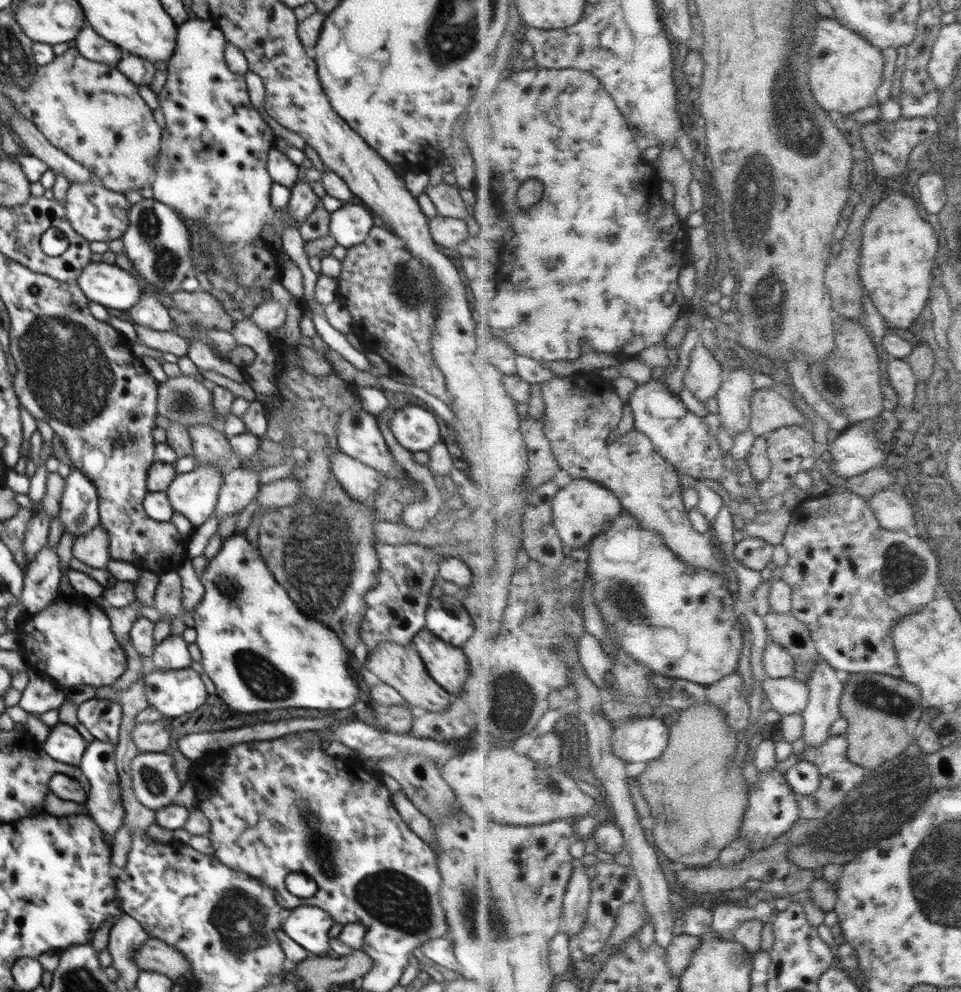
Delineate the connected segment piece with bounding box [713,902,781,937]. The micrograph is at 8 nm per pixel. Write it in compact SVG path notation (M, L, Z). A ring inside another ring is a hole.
M762 902L758 908L755 907L740 907L730 904L717 904L714 906L715 923L713 931L717 932L719 936L734 937L736 930L746 922L753 918L760 918L762 914L779 915L776 905Z

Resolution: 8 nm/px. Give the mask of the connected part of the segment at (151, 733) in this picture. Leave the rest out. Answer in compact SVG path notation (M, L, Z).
M160 720L138 723L131 732L132 740L139 753L162 752L169 749L169 742L175 733L166 730L166 722Z

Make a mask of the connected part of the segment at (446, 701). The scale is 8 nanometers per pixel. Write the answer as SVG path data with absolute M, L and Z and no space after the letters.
M386 640L374 650L368 652L368 657L364 663L360 663L360 666L368 668L382 682L395 688L407 704L417 712L443 712L451 705L454 699L442 686L436 684L436 681L428 674L423 660L412 644L402 646L392 640Z

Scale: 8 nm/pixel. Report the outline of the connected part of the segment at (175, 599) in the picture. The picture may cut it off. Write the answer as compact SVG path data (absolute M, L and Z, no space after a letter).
M170 571L159 577L159 583L154 595L154 605L142 608L140 616L156 622L160 617L183 616L190 628L195 627L195 622L190 613L182 607L181 576L177 571Z

